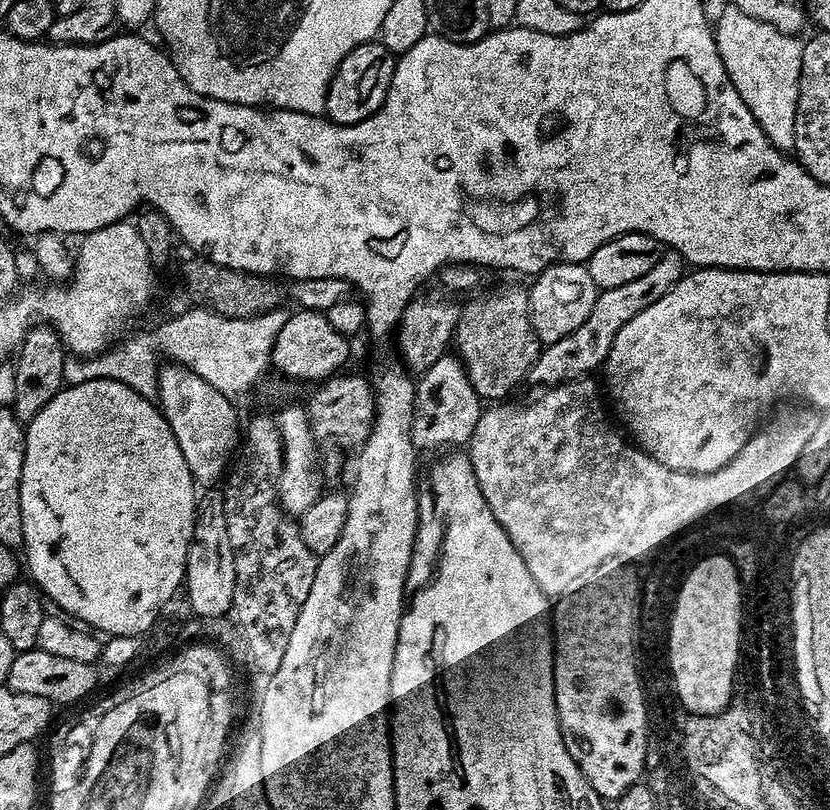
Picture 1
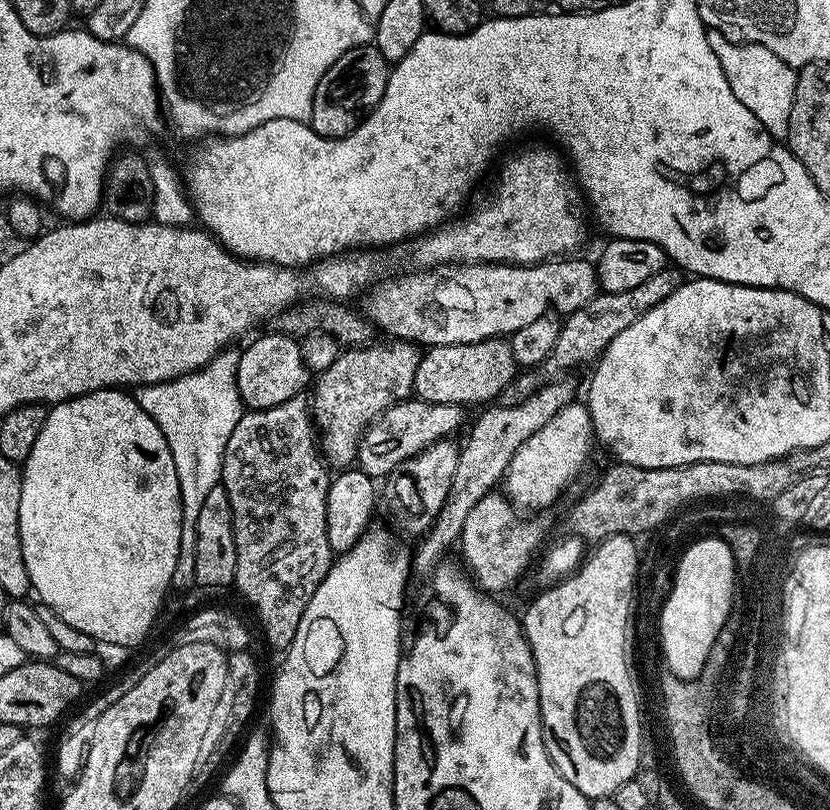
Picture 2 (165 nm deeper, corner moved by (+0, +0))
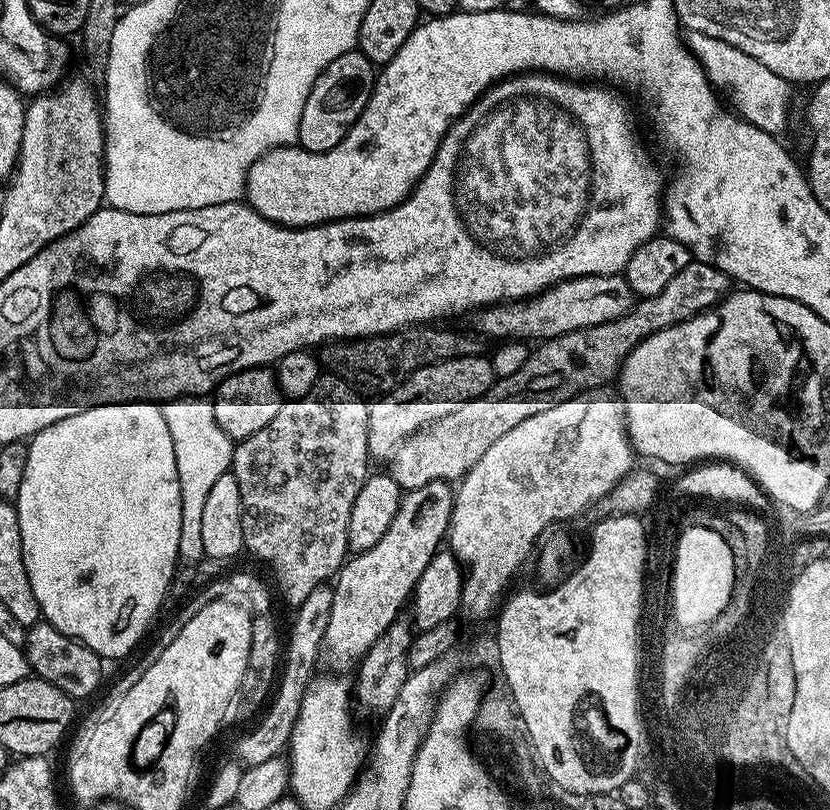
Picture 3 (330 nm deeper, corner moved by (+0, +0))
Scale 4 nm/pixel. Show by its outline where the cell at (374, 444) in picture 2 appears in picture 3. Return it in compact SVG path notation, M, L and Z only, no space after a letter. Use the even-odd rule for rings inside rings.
M693 259L692 263L670 280L662 294L643 297L632 309L614 322L579 328L543 341L540 348L529 355L520 370L504 379L497 379L484 395L466 400L456 411L446 414L433 424L410 434L398 446L390 461L390 474L401 490L426 486L426 482L446 480L459 482L464 475L518 422L526 422L542 410L550 410L558 402L573 400L593 390L600 390L607 380L617 379L624 360L635 348L655 332L716 307L729 295L730 277L722 269Z

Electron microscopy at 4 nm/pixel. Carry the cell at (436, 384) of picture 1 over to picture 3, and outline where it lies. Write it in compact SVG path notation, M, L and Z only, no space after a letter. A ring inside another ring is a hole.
M446 480L407 489L400 497L390 530L382 534L382 542L341 564L334 577L333 605L322 647L337 673L347 673L351 664L351 668L359 665L379 636L404 612L404 603L409 603L422 570L430 566L445 543L452 522L453 499L453 485Z

